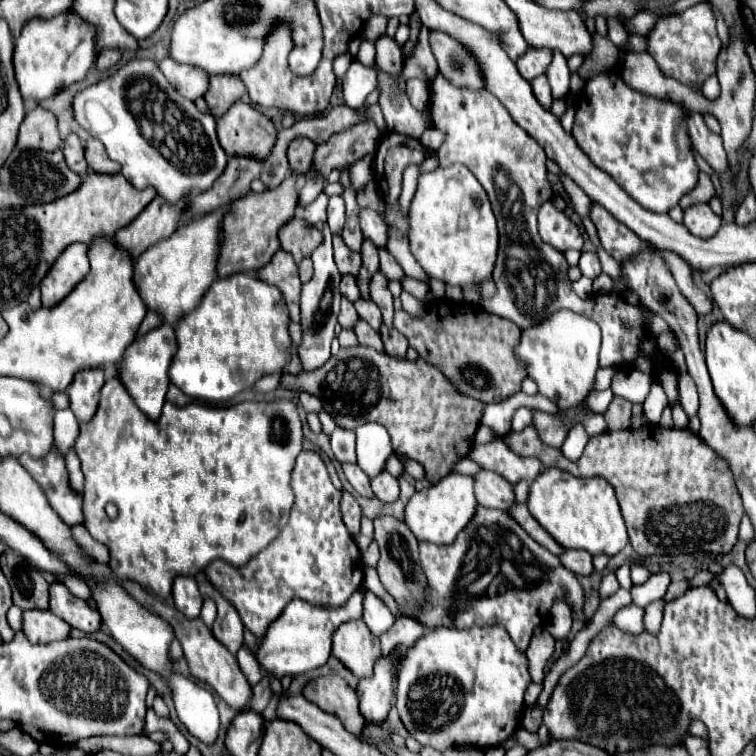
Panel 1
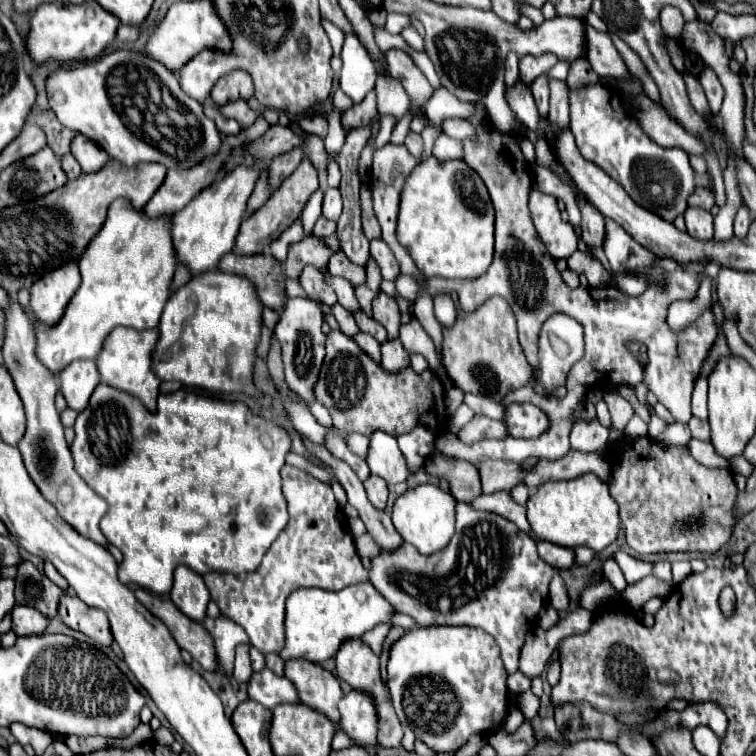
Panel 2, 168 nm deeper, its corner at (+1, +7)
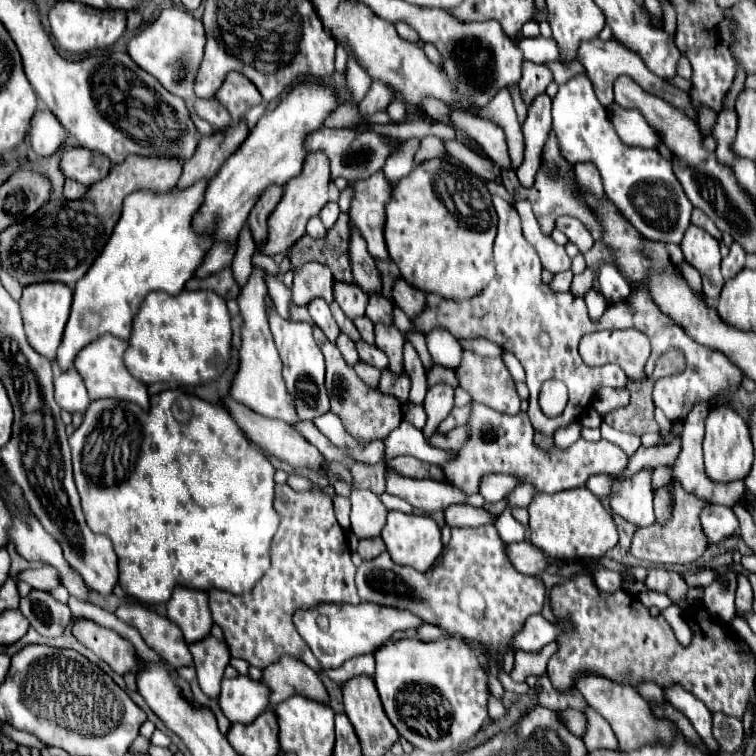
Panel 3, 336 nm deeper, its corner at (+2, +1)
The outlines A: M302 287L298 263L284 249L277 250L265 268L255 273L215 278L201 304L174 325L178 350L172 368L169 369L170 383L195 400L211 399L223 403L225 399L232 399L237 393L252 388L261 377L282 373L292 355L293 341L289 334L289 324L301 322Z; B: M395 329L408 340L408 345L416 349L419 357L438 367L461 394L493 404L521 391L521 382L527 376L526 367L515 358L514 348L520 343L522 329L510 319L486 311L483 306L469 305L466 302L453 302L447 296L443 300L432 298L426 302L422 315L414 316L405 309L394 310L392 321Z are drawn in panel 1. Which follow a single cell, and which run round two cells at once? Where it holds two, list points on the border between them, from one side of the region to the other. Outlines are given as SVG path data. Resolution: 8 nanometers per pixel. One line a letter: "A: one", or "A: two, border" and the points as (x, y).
A: two, border (255, 273), (260, 278), (273, 284), (280, 291), (287, 306), (289, 318), (292, 321)
B: one

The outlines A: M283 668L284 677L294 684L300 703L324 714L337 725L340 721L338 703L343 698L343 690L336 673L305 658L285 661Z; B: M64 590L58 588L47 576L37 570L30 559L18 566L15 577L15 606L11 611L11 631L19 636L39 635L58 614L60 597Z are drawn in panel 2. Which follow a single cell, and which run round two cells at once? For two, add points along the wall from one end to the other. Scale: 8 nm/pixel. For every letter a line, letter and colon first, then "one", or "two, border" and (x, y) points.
A: one
B: two, border (15, 605), (30, 605), (48, 621)

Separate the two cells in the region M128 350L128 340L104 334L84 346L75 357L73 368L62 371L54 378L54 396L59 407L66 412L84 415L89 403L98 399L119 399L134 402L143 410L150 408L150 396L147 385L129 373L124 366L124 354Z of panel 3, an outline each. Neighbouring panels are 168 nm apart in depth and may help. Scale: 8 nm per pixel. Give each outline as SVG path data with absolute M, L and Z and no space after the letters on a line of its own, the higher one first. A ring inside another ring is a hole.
M104 334L84 346L75 357L73 368L79 372L83 378L83 383L87 387L90 400L98 399L119 399L134 402L143 410L150 408L150 396L147 393L147 385L129 373L124 366L124 354L128 350L128 340L123 340Z
M74 368L62 371L54 378L54 396L59 407L72 415L75 413L84 415L92 401L83 378Z

